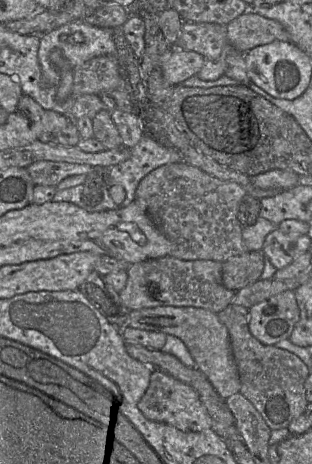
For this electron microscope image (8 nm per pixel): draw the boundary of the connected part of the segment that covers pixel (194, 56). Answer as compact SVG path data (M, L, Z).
M174 48L163 62L162 73L168 83L177 85L195 76L201 70L203 63L204 59L200 54Z

